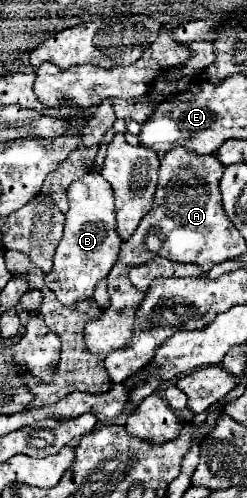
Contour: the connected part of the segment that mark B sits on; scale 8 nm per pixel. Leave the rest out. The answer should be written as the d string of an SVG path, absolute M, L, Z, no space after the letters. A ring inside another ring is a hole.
M88 172L80 180L72 182L66 190L70 208L66 212L64 236L56 248L54 270L44 276L46 286L52 288L58 300L64 305L72 305L92 298L98 280L106 278L118 258L120 236L116 232L114 220L114 194L110 184L102 180L98 172Z

